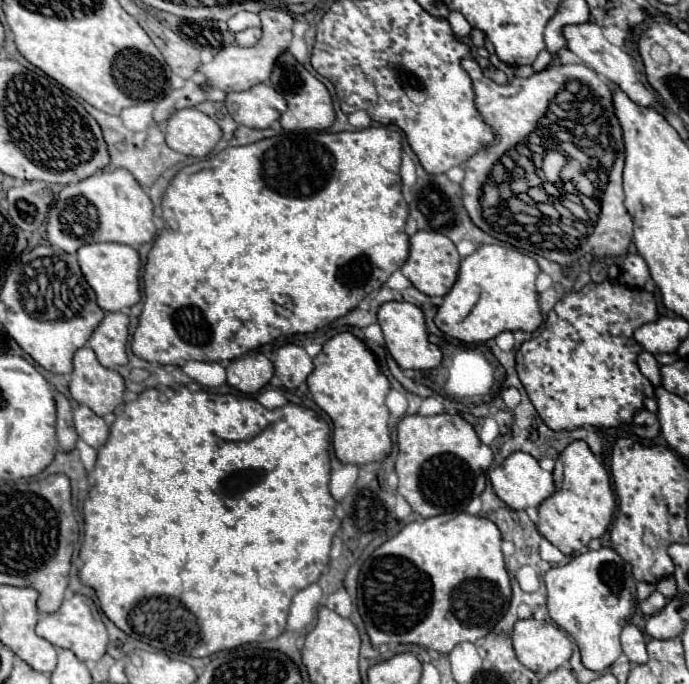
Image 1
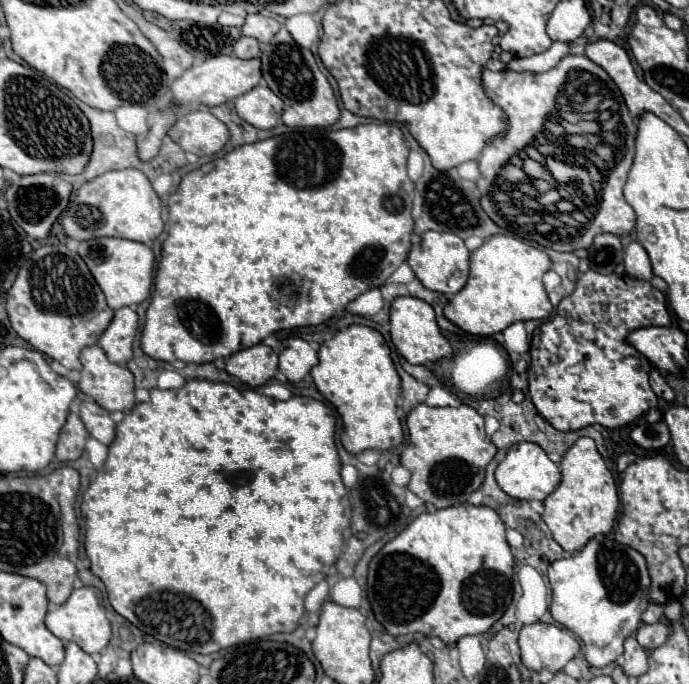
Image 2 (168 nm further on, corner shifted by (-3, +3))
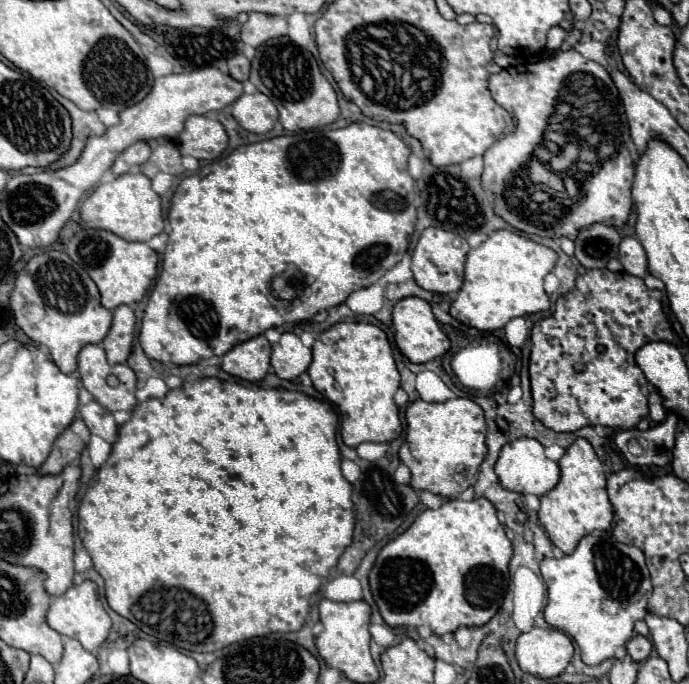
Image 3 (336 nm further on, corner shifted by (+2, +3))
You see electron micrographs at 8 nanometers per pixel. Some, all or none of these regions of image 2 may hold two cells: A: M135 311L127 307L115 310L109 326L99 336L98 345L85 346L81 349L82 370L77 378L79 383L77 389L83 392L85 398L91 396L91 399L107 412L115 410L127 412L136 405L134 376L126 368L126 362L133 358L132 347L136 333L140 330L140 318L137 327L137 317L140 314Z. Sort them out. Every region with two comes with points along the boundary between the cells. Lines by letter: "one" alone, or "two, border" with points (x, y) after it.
A: two, border (98, 344), (108, 359), (114, 363), (125, 365)

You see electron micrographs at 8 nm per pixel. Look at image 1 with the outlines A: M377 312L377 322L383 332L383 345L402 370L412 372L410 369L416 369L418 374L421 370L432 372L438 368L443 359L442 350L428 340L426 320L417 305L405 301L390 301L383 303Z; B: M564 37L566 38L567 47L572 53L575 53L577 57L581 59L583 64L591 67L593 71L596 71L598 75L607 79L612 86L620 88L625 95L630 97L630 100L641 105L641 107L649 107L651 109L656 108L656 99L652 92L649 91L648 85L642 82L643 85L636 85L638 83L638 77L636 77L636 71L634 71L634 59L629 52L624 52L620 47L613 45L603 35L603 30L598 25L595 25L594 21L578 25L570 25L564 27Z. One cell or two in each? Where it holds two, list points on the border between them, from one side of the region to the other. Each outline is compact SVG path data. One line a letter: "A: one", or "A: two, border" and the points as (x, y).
A: one
B: one

